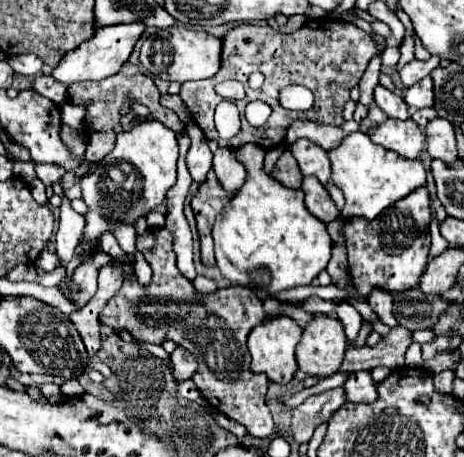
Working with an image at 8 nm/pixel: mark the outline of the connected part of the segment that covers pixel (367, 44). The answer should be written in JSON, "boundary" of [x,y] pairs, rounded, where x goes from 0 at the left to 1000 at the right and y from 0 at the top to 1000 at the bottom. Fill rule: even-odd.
{"boundary":[[[688,42],[688,46],[666,46],[649,63],[640,63],[627,77],[606,77],[588,68],[580,55],[515,55],[498,63],[485,85],[481,85],[481,138],[476,151],[463,168],[442,173],[442,177],[403,177],[390,186],[390,217],[412,243],[420,269],[433,278],[442,300],[463,304],[472,322],[494,322],[494,326],[515,326],[528,313],[550,313],[563,326],[580,330],[601,322],[614,309],[614,291],[627,278],[636,260],[649,265],[688,265],[696,274],[735,274],[744,260],[735,256],[739,230],[752,221],[752,199],[774,186],[778,164],[787,160],[795,133],[813,120],[813,98],[795,72],[782,63],[744,50],[744,46],[709,46],[709,42]],[[545,155],[563,155],[571,164],[567,182],[567,204],[532,204],[532,212],[511,225],[524,260],[524,239],[537,221],[571,221],[588,234],[588,247],[567,278],[545,278],[537,265],[519,265],[519,287],[485,309],[472,304],[463,269],[459,269],[459,247],[463,234],[476,225],[476,212],[463,204],[463,186],[489,173],[511,173],[532,190],[532,168]],[[619,186],[653,186],[670,195],[679,208],[679,230],[666,243],[610,243],[601,230],[601,199]]]}

